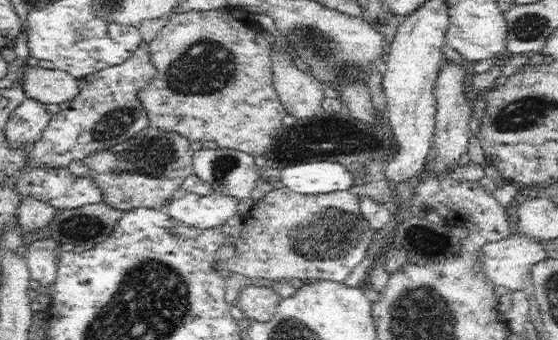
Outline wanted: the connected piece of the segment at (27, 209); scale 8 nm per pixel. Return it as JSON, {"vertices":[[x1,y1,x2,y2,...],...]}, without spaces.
{"vertices":[[33,197,23,198,16,214,19,218,19,228,23,234,46,230,58,212,45,201,39,201]]}

